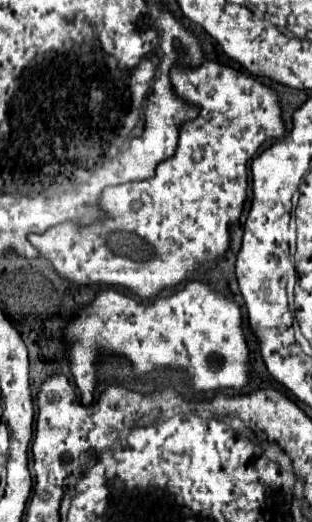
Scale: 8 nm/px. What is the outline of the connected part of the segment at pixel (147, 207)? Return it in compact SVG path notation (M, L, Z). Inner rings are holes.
M205 62L199 68L175 66L171 70L171 82L177 96L201 108L195 120L181 126L175 156L161 162L149 180L107 188L99 206L107 212L109 220L89 224L83 230L73 222L63 222L45 234L29 236L29 242L39 248L59 276L81 286L125 286L141 298L151 298L165 286L175 286L191 278L195 270L203 272L203 268L213 266L229 248L229 230L239 220L247 198L247 164L265 140L277 140L285 132L279 98L253 76L217 62Z

